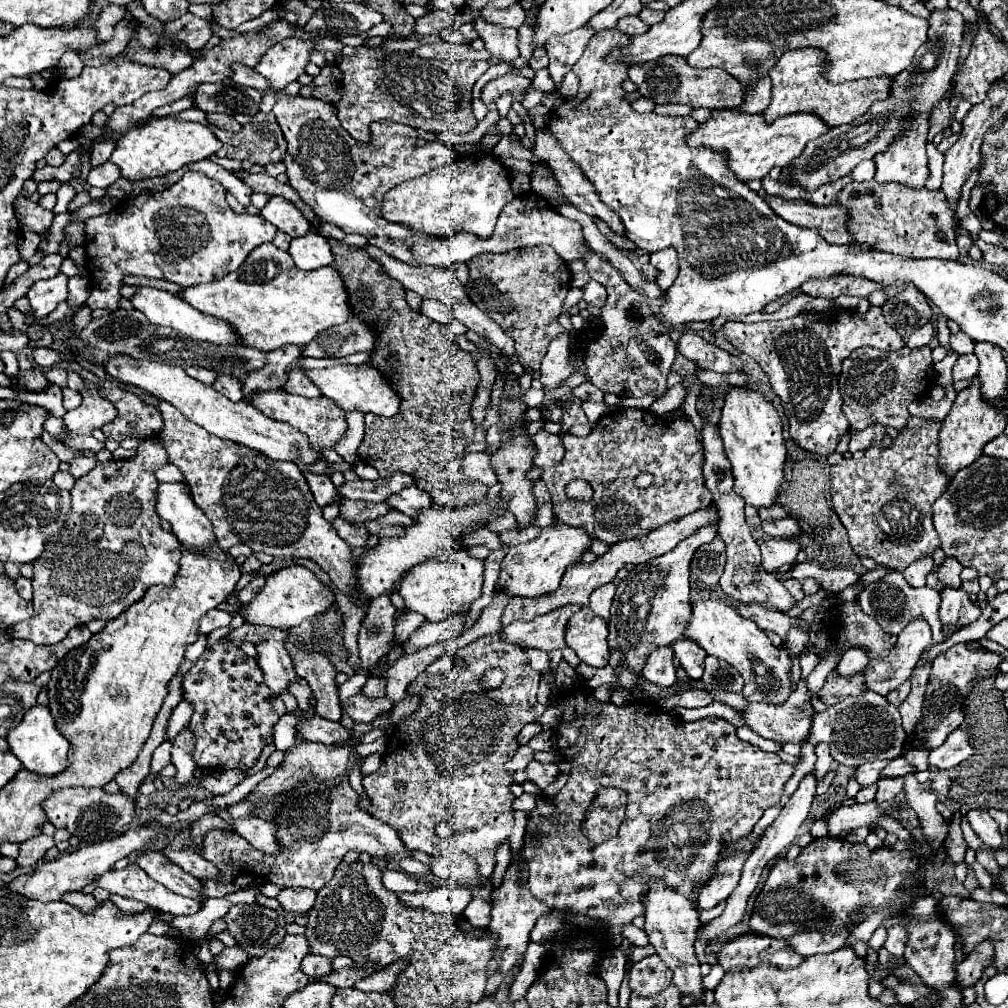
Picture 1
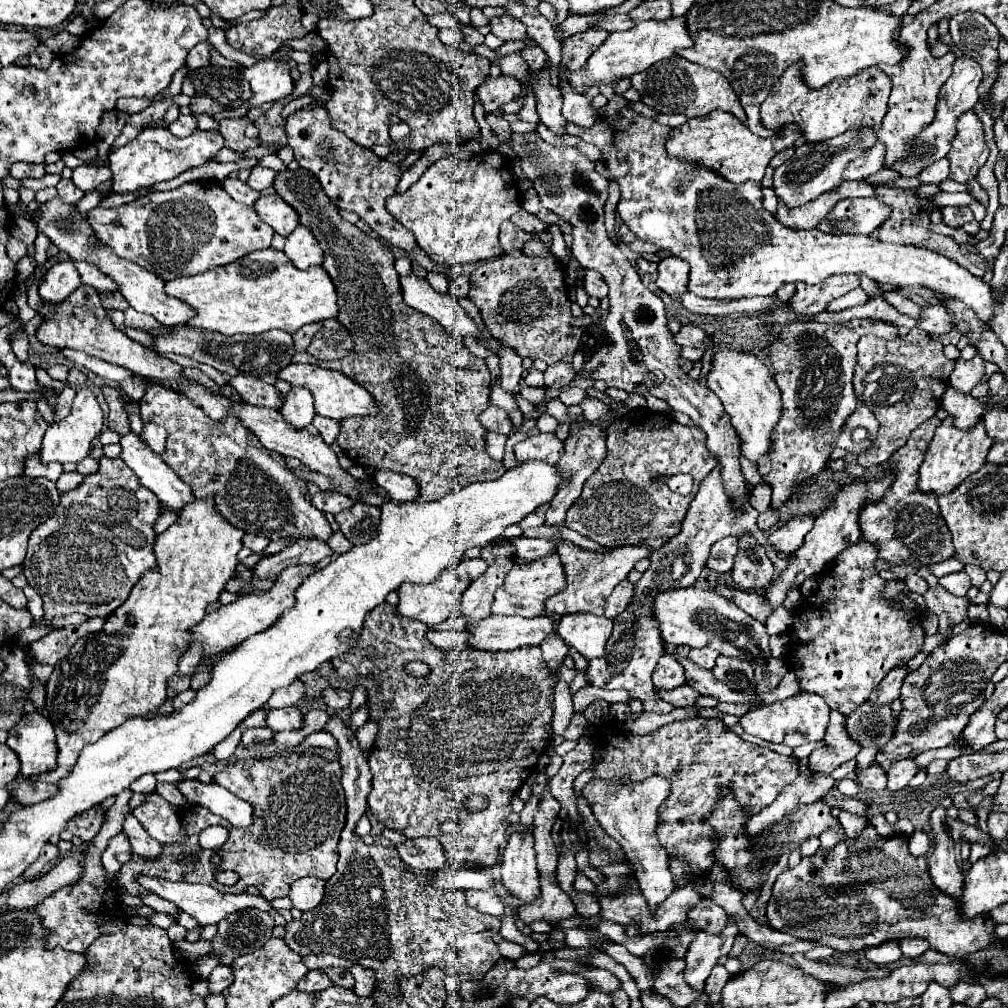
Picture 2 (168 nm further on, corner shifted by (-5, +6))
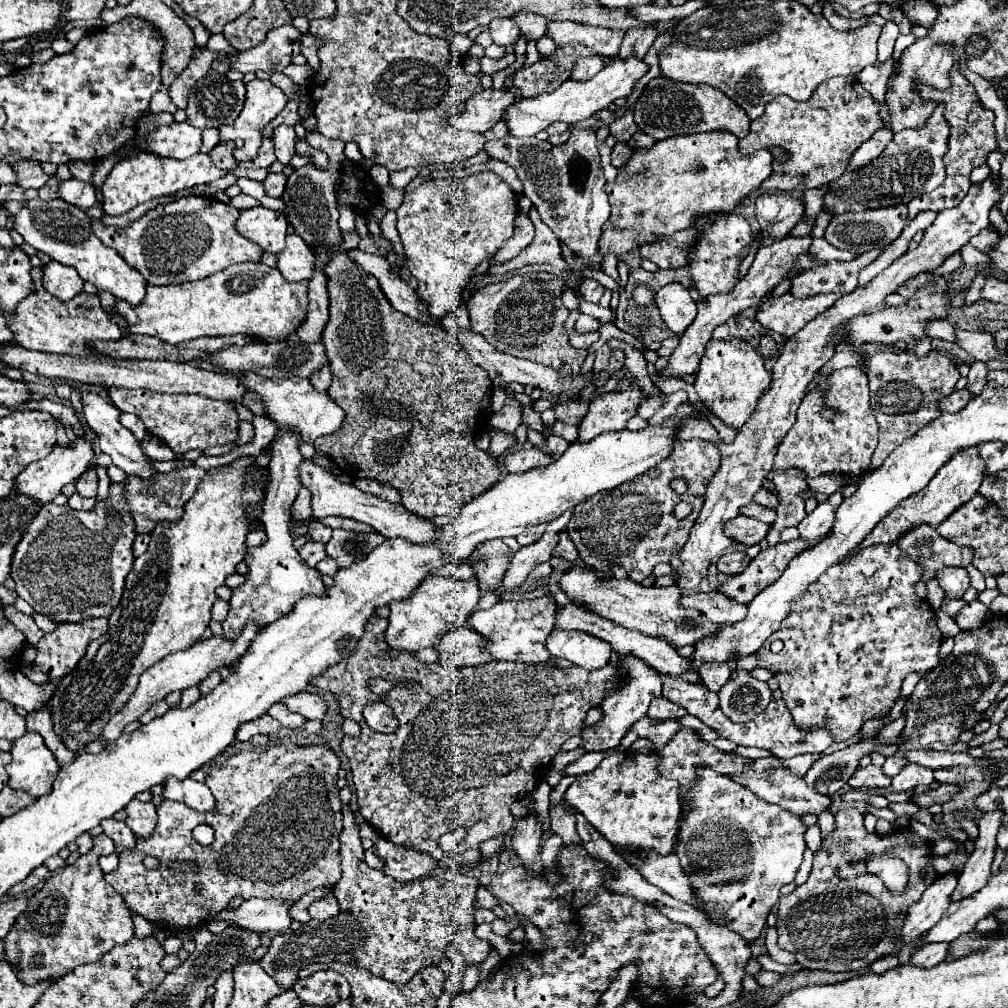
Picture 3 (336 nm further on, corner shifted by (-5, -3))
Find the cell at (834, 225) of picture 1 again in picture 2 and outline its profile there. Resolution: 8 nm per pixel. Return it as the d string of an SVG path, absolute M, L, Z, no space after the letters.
M856 197L834 205L834 219L822 221L820 231L826 233L860 233L872 235L890 217L890 205L874 197Z

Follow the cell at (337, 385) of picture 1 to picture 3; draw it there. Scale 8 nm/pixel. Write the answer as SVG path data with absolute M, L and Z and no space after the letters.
M254 372L238 374L238 378L246 384L248 390L254 390L262 396L266 404L266 414L276 420L278 426L284 428L296 428L300 430L302 442L314 442L322 434L330 434L342 428L346 412L330 398L328 392L318 392L308 378L282 378L282 380L270 380L262 378Z

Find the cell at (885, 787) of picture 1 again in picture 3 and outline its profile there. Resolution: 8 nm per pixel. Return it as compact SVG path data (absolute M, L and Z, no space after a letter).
M910 764L910 766L904 766L900 774L892 778L890 788L894 792L912 792L918 786L930 786L932 782L934 782L934 774L930 768L924 768L920 764Z

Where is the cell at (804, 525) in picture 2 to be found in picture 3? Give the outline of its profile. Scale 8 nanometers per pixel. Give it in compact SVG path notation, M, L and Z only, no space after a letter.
M844 488L836 490L834 494L830 494L826 504L818 504L800 524L798 524L798 532L800 532L800 540L804 542L812 542L818 540L822 536L826 536L830 532L830 526L834 524L834 506L838 502L842 502L842 492Z

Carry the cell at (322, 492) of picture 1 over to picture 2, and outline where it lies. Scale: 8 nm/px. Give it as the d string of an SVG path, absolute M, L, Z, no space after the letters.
M318 491L318 493L312 497L312 505L314 505L316 509L320 509L322 513L332 513L332 515L336 515L336 513L342 513L342 511L350 509L350 507L354 505L354 501L350 501L348 497L338 495L338 493L328 495L328 493Z

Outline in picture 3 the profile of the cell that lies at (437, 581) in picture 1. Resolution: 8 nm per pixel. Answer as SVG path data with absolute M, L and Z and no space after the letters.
M430 576L426 584L422 584L410 598L402 602L390 602L388 630L386 642L390 648L418 652L422 648L438 644L450 630L456 630L466 624L470 610L478 604L478 580L454 580L446 576Z

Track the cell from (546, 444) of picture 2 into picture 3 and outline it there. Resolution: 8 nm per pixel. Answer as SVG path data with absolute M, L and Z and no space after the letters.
M520 448L520 450L510 452L504 458L504 466L510 474L522 474L522 472L538 468L538 466L548 466L552 462L554 462L554 456L542 452L540 448L528 448L528 450Z

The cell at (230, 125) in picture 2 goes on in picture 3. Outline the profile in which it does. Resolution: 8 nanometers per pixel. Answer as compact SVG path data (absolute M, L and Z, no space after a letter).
M220 142L218 146L212 148L210 158L212 158L212 162L218 168L230 170L230 168L236 168L238 166L238 160L234 158L234 150L236 150L236 144L234 142Z

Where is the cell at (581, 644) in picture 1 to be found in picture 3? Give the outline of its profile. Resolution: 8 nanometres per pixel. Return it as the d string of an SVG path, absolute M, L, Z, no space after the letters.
M554 630L546 640L546 648L552 656L566 658L588 670L606 666L612 656L612 646L608 642L578 630Z

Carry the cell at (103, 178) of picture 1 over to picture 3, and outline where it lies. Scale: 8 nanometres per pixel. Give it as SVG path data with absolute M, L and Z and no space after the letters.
M70 178L70 180L62 182L58 194L60 194L62 200L66 200L74 206L80 206L80 208L90 208L96 202L94 186L82 182L82 180L76 180L76 178Z

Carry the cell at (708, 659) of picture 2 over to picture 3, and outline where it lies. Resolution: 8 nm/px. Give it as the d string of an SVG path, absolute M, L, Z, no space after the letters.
M708 660L708 662L700 664L698 674L706 688L710 688L712 692L718 692L722 688L722 684L726 682L726 678L730 678L730 668L724 662Z

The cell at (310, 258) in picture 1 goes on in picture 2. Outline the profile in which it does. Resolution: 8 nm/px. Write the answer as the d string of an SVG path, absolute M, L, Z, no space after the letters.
M298 225L290 233L290 237L286 237L284 253L296 269L308 269L312 265L322 265L322 259L324 259L324 253L318 241L314 239L312 231L302 225Z

